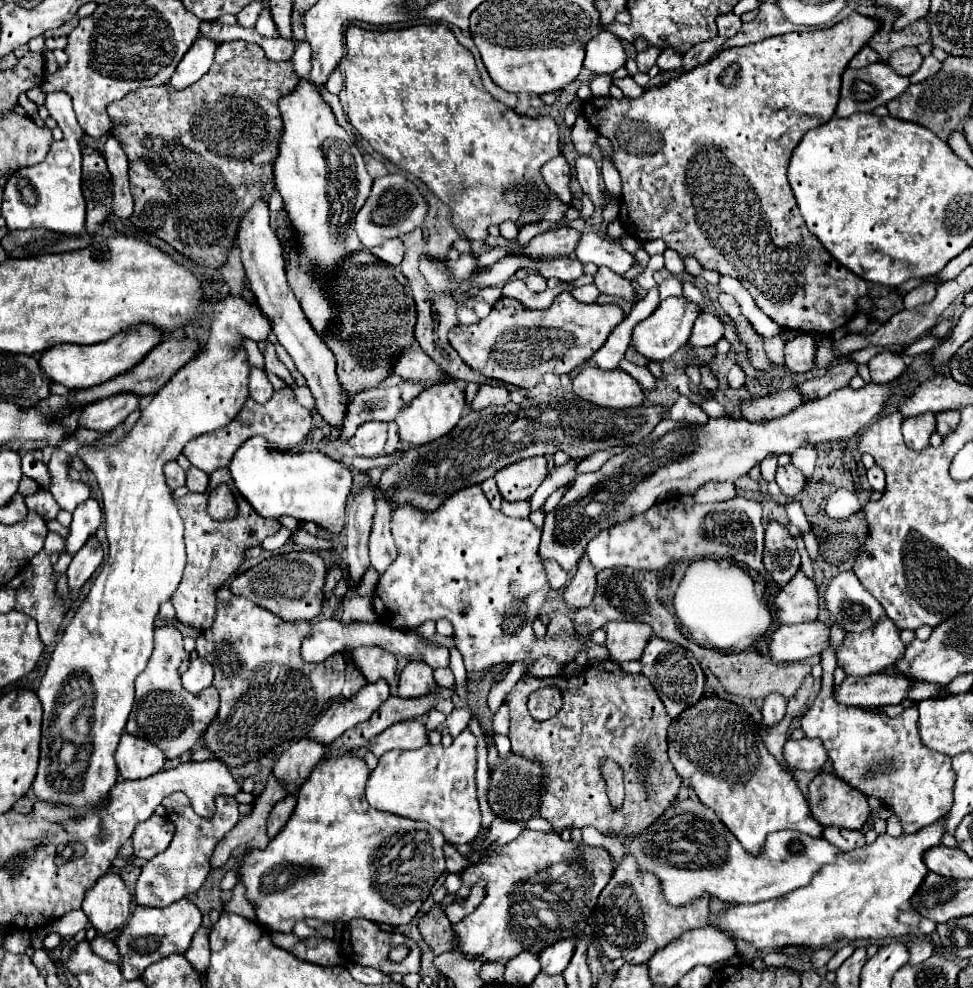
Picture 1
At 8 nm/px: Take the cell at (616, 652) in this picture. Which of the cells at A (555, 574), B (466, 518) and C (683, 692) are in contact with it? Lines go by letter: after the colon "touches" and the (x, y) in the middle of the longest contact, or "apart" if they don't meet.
A: apart
B: touches (607, 650)
C: touches (644, 646)

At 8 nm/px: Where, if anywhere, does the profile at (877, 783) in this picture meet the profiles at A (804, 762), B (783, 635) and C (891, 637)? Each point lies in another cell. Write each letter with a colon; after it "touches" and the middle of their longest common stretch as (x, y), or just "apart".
A: touches (822, 743)
B: touches (829, 640)
C: touches (836, 648)

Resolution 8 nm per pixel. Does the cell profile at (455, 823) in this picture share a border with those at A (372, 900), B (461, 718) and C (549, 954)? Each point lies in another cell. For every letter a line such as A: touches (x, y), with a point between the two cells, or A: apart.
A: touches (400, 815)
B: touches (460, 732)
C: apart

